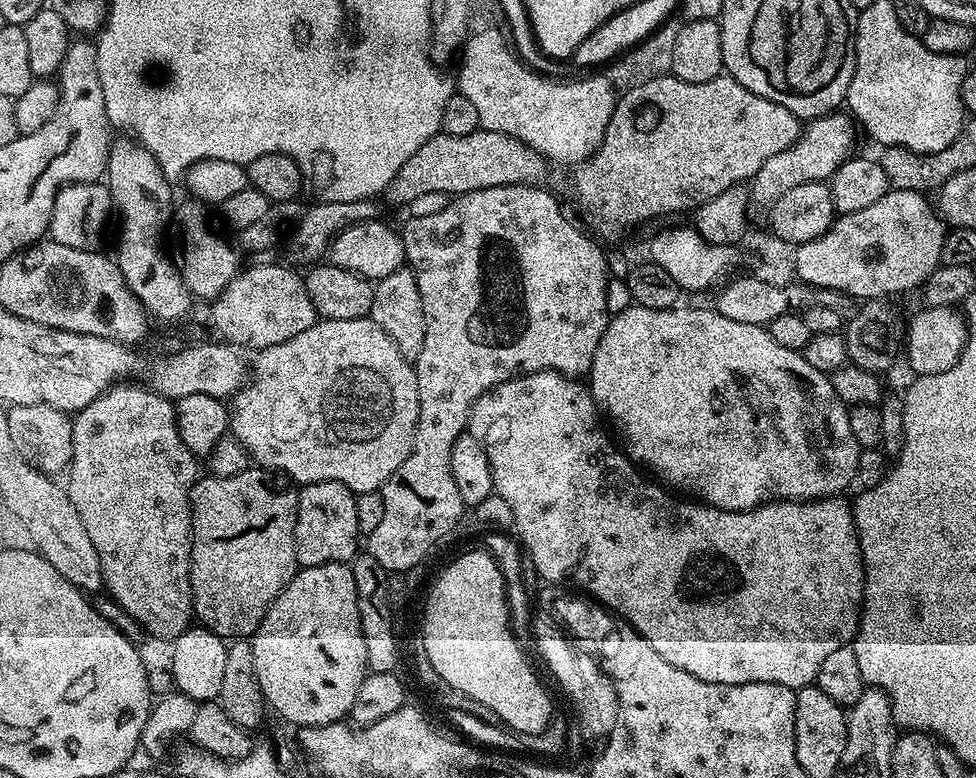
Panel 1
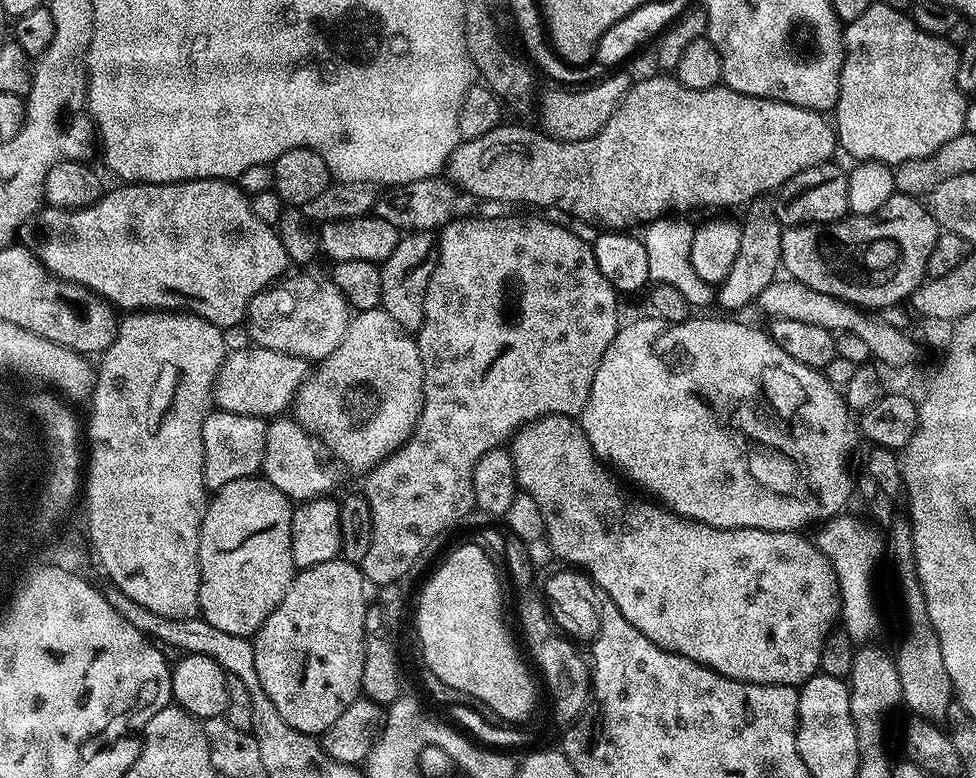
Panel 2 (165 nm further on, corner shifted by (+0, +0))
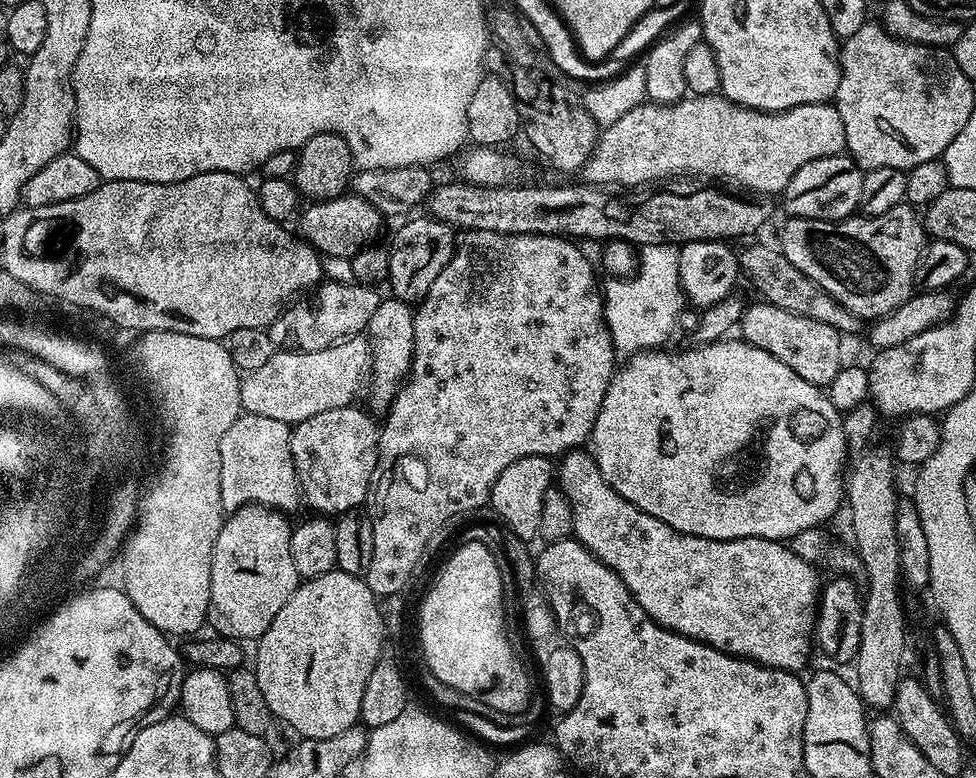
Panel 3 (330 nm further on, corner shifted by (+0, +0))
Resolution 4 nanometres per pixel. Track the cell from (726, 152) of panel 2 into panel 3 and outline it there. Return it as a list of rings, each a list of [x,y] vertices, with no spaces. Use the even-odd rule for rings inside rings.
[[[688,94],[676,104],[645,102],[634,106],[634,110],[630,110],[630,114],[622,114],[622,118],[618,118],[618,122],[614,122],[609,128],[605,128],[599,133],[596,148],[590,154],[590,158],[584,162],[582,176],[589,184],[619,186],[621,189],[628,190],[631,189],[628,188],[631,184],[648,184],[651,180],[664,180],[667,176],[680,176],[683,172],[689,172],[692,176],[721,176],[722,179],[733,180],[734,183],[741,184],[742,187],[749,188],[752,192],[780,194],[790,182],[790,178],[794,178],[794,174],[798,174],[798,170],[802,170],[802,166],[806,166],[806,162],[814,162],[818,158],[826,158],[827,156],[839,156],[845,151],[845,148],[846,130],[842,126],[842,118],[838,114],[838,110],[831,103],[803,104],[802,106],[794,106],[785,112],[759,112],[753,108],[744,108],[740,104],[735,104],[733,100],[727,100],[722,94],[710,96]]]

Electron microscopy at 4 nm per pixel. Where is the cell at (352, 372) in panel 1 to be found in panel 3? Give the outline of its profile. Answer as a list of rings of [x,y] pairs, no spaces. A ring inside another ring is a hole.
[[[395,298],[381,299],[374,318],[370,318],[366,336],[372,345],[372,371],[368,400],[380,410],[387,409],[401,384],[412,370],[412,347],[414,346],[414,308],[407,300]],[[372,388],[372,393],[371,392]]]

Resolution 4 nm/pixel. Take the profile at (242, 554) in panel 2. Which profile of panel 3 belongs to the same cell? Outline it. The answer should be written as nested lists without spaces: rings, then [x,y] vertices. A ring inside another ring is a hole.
[[[248,504],[244,508],[231,513],[225,519],[224,525],[220,527],[218,538],[212,547],[212,573],[210,574],[210,602],[208,603],[208,620],[217,628],[215,630],[221,637],[228,637],[239,642],[247,642],[246,640],[255,641],[270,626],[270,622],[274,622],[274,618],[278,618],[278,610],[282,610],[282,606],[286,606],[286,602],[290,598],[290,594],[294,594],[294,590],[302,582],[298,570],[294,570],[294,558],[290,558],[290,538],[292,537],[293,525],[288,524],[289,517],[285,513],[275,508],[265,508],[263,504]]]

